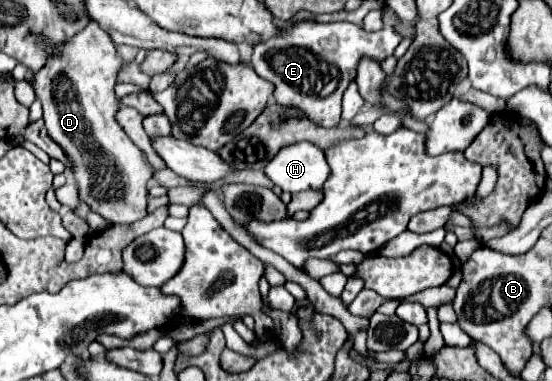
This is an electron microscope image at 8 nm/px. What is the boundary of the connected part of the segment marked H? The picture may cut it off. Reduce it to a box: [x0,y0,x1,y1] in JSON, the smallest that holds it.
[265,142,329,192]

